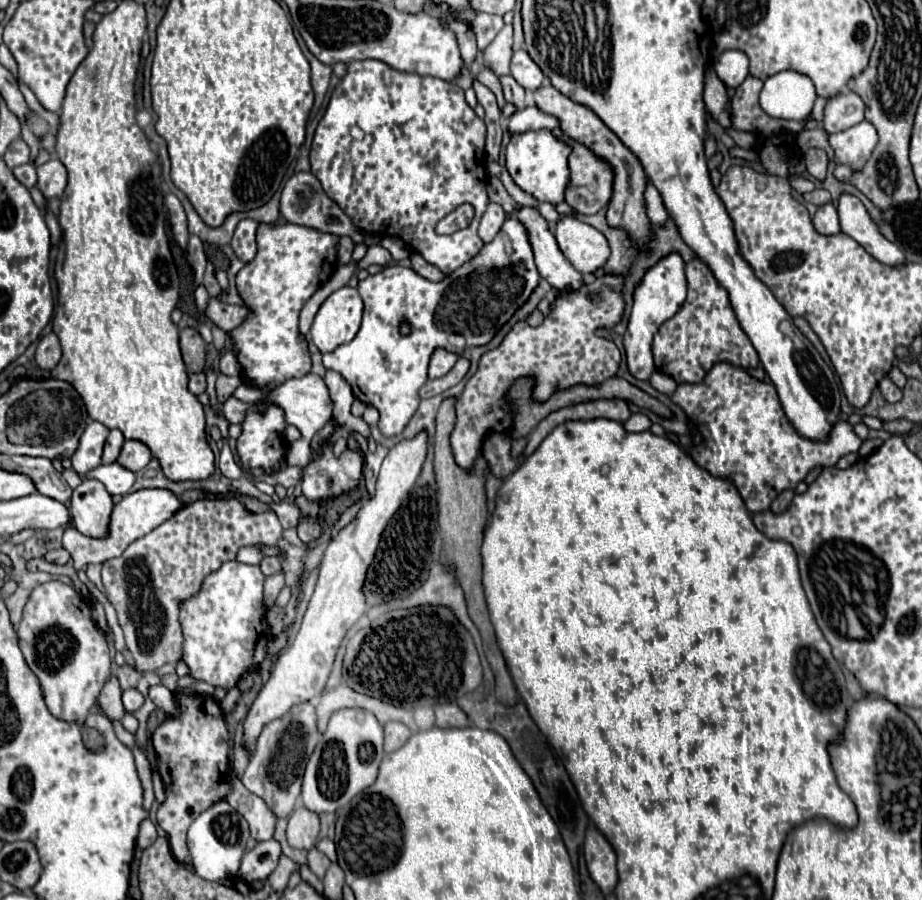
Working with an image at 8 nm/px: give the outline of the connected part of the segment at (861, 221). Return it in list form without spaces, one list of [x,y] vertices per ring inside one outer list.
[[[844,194],[838,202],[838,216],[840,216],[840,226],[842,232],[854,238],[874,260],[896,268],[906,264],[904,252],[896,248],[892,242],[888,242],[880,232],[878,226],[870,220],[866,208],[856,196]]]

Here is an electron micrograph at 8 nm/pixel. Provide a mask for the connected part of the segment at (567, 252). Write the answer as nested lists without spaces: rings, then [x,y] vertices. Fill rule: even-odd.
[[[564,216],[556,226],[560,250],[580,274],[592,274],[608,262],[610,246],[602,232],[574,216]]]

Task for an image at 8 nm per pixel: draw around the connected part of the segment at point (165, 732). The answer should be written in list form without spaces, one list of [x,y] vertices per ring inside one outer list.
[[[180,696],[180,718],[166,720],[154,734],[158,772],[166,786],[166,800],[158,808],[158,826],[168,834],[176,860],[190,864],[186,830],[196,816],[230,792],[228,782],[228,730],[220,706],[208,696]]]

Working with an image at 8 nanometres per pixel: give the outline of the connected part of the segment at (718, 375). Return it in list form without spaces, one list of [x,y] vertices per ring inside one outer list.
[[[728,362],[716,364],[702,384],[678,386],[672,402],[698,418],[698,424],[708,432],[702,446],[692,448],[692,460],[712,476],[730,480],[752,514],[768,510],[778,492],[794,488],[814,466],[834,466],[842,456],[858,452],[862,446],[848,422],[838,422],[826,442],[800,438],[782,412],[776,388],[750,378],[746,370]]]

